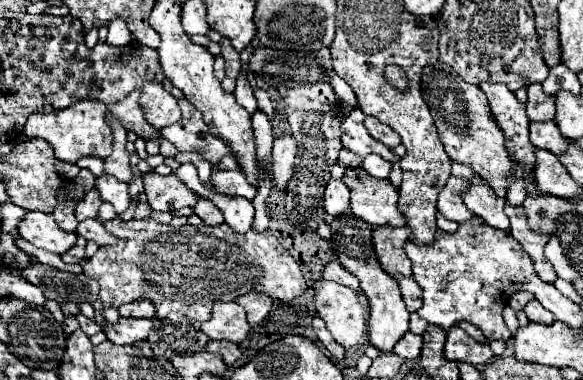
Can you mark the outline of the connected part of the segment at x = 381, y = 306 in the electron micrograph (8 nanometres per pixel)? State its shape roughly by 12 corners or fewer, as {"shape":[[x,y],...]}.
{"shape":[[352,210],[330,218],[332,250],[368,298],[370,344],[392,352],[410,312]]}

